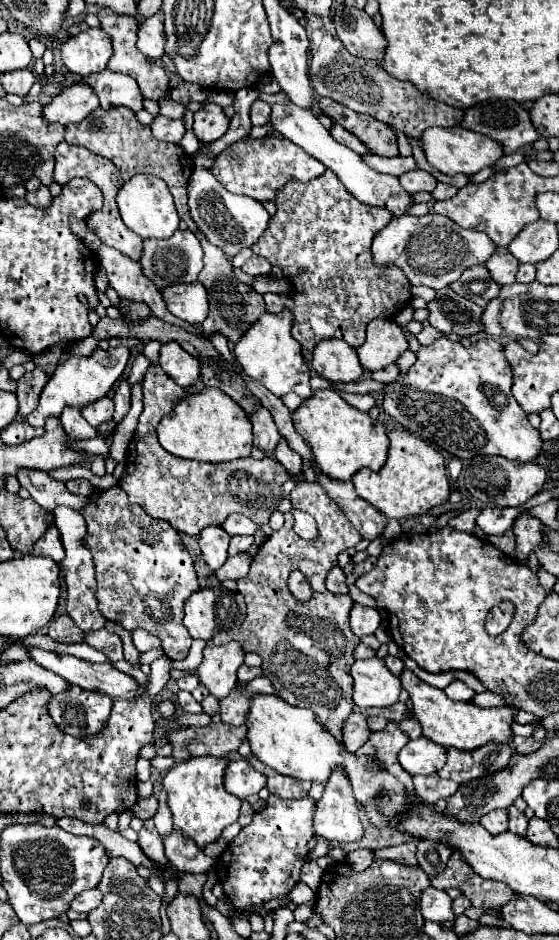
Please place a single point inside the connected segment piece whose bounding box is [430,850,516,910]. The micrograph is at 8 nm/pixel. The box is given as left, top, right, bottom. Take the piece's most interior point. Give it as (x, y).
(485, 894)

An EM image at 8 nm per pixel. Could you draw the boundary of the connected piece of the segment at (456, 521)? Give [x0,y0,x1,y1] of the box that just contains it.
[448,508,480,534]

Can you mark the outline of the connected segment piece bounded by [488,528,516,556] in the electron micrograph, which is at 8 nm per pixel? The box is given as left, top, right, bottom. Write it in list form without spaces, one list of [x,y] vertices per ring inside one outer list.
[[[510,528],[510,532],[504,532],[504,536],[488,536],[488,540],[500,550],[500,552],[504,552],[504,554],[512,554],[515,549],[516,536],[514,536],[514,532],[512,532],[512,528]]]

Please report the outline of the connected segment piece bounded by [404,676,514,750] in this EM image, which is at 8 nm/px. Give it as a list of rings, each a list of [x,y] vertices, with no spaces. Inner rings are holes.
[[[404,676],[404,678],[406,678],[404,688],[408,690],[410,700],[414,704],[412,718],[416,718],[422,724],[422,734],[426,738],[430,738],[432,742],[436,742],[444,748],[452,746],[458,750],[474,750],[486,742],[508,744],[512,740],[512,730],[510,730],[510,724],[514,722],[512,708],[508,708],[508,706],[482,708],[472,702],[454,702],[446,696],[444,690],[422,682],[418,676]]]

